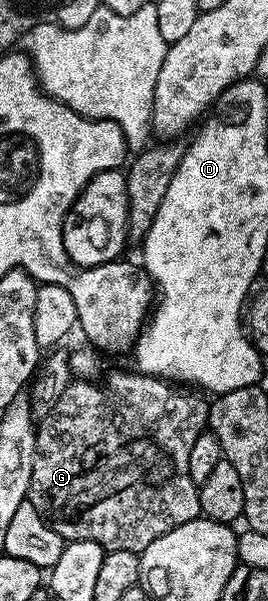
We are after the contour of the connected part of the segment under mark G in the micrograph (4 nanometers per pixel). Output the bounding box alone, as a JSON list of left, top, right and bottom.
[27,371,209,553]

